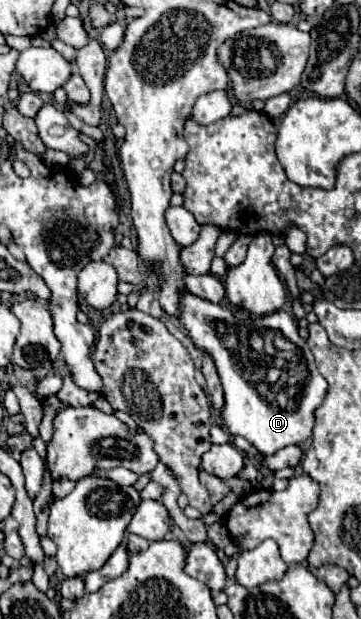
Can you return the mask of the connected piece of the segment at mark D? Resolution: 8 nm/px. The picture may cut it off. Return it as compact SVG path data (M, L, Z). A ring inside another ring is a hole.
M187 289L181 291L181 315L179 323L187 329L191 341L211 355L217 373L223 383L225 391L225 407L223 407L223 421L231 435L241 435L261 455L275 453L277 449L293 443L303 443L311 437L313 429L313 411L323 403L327 381L317 371L313 353L307 351L305 341L297 333L297 323L285 311L275 311L273 315L255 317L249 323L239 323L231 309L223 305L209 303L201 297L195 297Z

